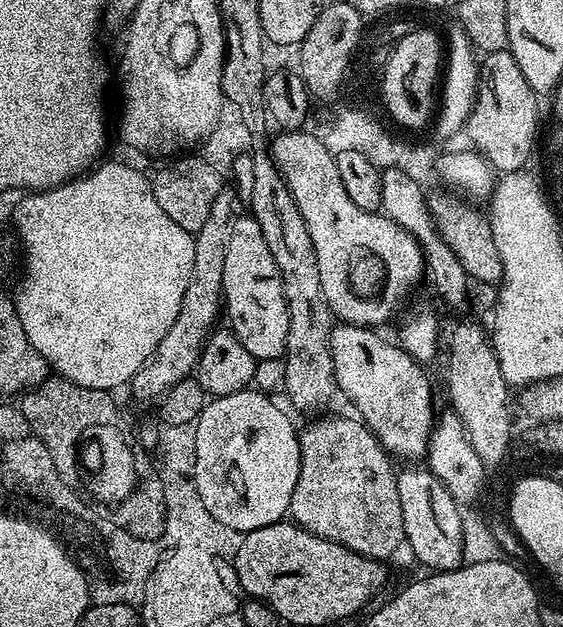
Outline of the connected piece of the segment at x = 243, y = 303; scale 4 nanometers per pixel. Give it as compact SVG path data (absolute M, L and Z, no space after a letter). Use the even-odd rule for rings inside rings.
M250 213L240 214L232 222L229 233L229 249L225 252L225 273L223 274L223 298L222 306L225 308L225 319L229 322L229 330L235 334L237 341L249 349L251 356L257 361L263 359L277 360L284 354L286 349L286 337L289 334L290 313L287 308L285 291L282 289L281 273L277 262L265 243L264 234L260 225Z

